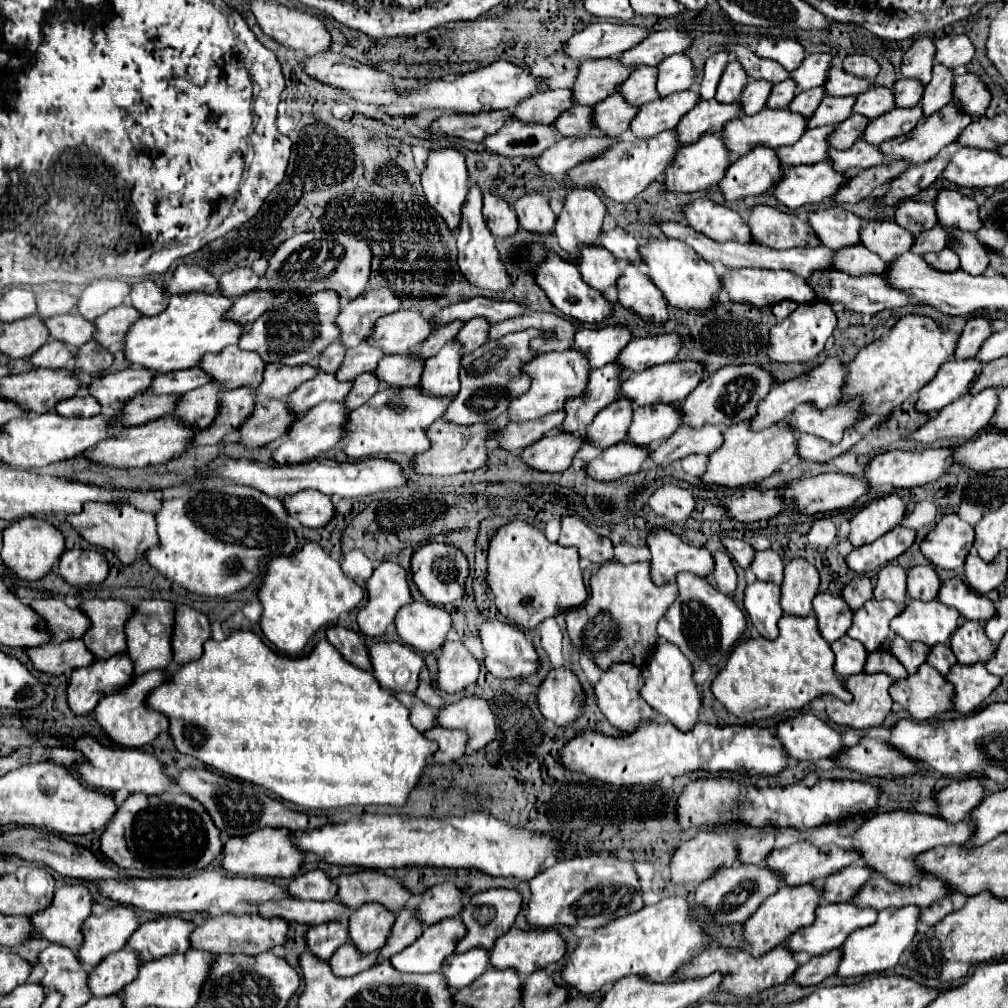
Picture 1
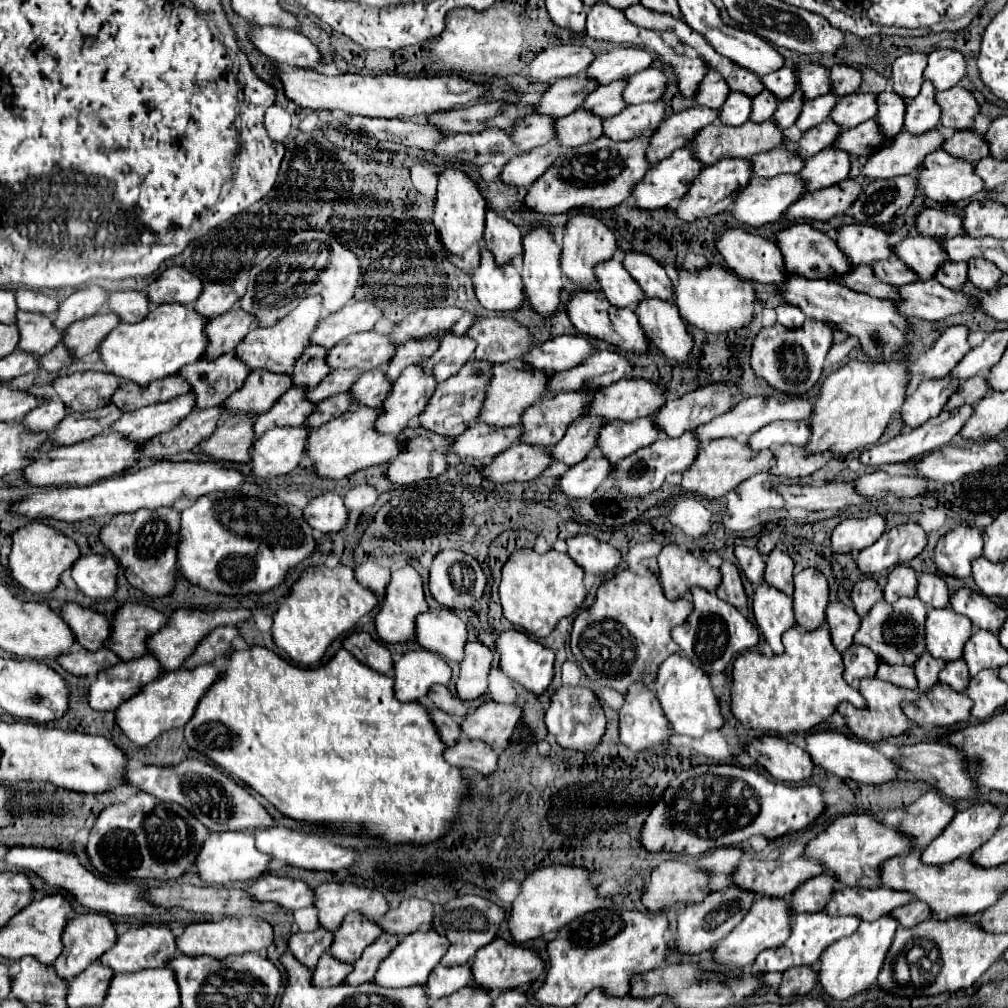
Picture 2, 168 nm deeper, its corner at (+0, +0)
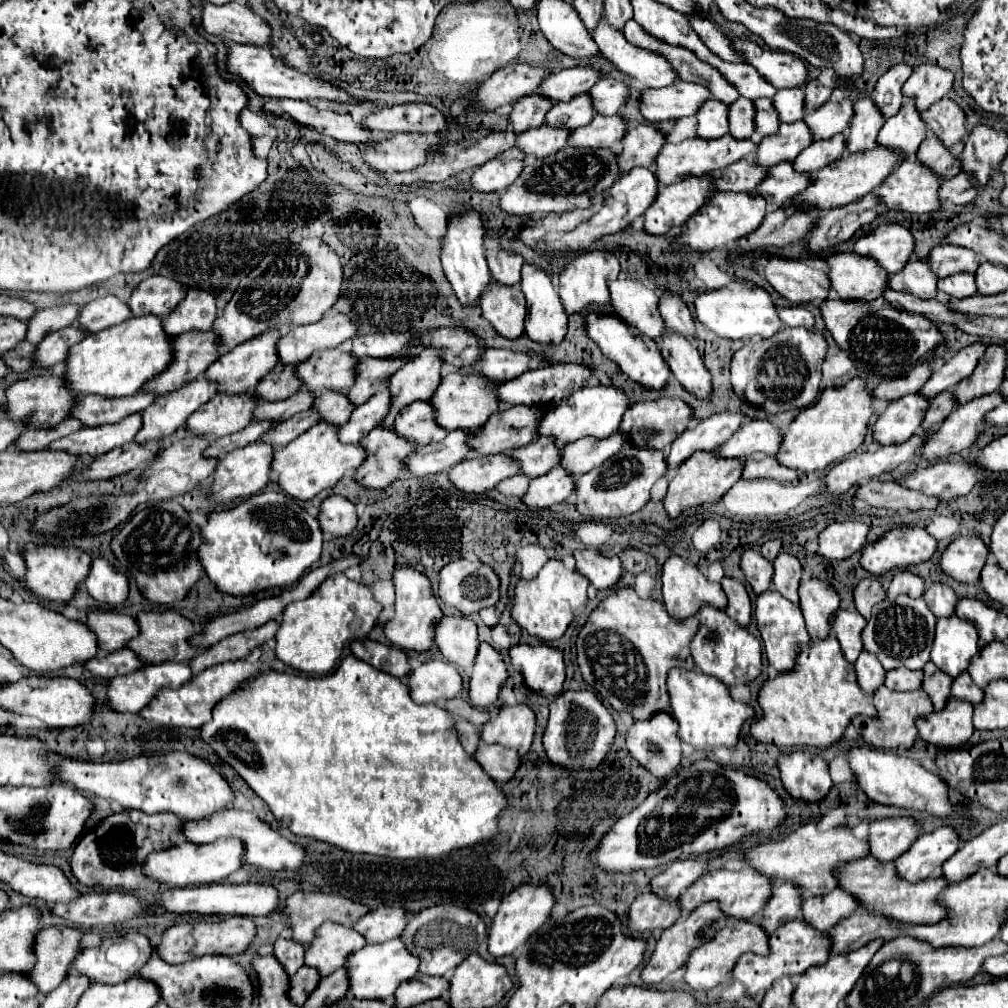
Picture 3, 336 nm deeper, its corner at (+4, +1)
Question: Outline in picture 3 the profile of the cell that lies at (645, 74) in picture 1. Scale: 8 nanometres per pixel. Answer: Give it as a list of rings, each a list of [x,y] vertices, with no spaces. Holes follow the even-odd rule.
[[[584,93],[580,97],[572,97],[572,101],[566,103],[554,103],[552,109],[546,113],[546,125],[550,127],[562,127],[562,129],[576,129],[582,125],[588,125],[594,117],[594,109],[590,103],[590,97]]]

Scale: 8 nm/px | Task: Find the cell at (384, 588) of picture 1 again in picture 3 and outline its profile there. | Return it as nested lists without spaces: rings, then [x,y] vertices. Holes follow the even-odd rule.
[[[406,567],[394,573],[396,585],[396,615],[384,627],[386,637],[400,649],[408,651],[428,651],[434,645],[434,625],[444,617],[440,605],[432,593],[432,583],[420,571]]]

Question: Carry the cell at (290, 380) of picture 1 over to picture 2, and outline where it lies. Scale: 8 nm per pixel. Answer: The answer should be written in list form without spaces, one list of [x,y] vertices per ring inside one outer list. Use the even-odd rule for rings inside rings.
[[[254,370],[246,378],[244,386],[236,390],[224,406],[228,410],[244,410],[262,414],[274,406],[274,402],[292,388],[286,374],[272,374],[268,370]]]

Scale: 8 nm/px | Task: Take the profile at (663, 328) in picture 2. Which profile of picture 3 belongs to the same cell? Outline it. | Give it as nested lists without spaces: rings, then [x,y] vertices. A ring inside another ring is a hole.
[[[678,333],[662,337],[660,349],[680,385],[698,399],[708,399],[712,393],[712,379],[698,349]]]

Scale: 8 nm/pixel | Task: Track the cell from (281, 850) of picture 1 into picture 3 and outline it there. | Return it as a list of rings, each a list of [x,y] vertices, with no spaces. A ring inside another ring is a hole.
[[[174,839],[168,849],[156,851],[144,859],[144,875],[152,881],[166,883],[170,887],[188,887],[188,885],[208,885],[224,881],[230,873],[242,867],[244,845],[238,839],[216,839],[214,843],[194,845],[184,839]]]

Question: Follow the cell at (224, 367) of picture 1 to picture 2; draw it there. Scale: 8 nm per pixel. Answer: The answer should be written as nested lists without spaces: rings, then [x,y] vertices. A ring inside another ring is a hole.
[[[236,352],[222,354],[216,360],[200,358],[180,370],[180,374],[192,384],[192,392],[196,392],[196,406],[210,408],[220,406],[224,398],[234,394],[250,370],[244,360],[236,358]]]

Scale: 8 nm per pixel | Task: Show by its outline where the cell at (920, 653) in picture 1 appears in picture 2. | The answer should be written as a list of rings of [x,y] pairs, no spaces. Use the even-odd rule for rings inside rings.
[[[928,652],[922,654],[916,660],[914,672],[916,672],[916,678],[918,678],[918,690],[920,692],[930,690],[938,682],[938,672],[944,668],[944,664],[946,662],[940,662],[938,658],[932,658]]]

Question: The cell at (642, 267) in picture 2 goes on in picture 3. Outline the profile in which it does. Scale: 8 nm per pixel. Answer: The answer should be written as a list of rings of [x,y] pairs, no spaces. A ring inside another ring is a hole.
[[[668,295],[660,299],[660,313],[666,321],[666,329],[672,333],[678,333],[686,339],[694,339],[696,337],[696,325],[694,319],[686,307],[686,303],[682,301],[680,295]]]

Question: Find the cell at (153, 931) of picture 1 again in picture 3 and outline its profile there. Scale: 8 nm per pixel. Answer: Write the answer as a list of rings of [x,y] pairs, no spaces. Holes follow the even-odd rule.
[[[128,933],[128,935],[116,935],[116,937],[104,937],[102,943],[98,947],[92,949],[84,949],[76,955],[74,963],[70,965],[68,973],[76,971],[84,977],[88,977],[92,983],[122,983],[128,977],[134,977],[138,973],[138,969],[148,961],[148,957],[154,955],[154,947],[150,945],[150,941],[140,935],[140,933]]]

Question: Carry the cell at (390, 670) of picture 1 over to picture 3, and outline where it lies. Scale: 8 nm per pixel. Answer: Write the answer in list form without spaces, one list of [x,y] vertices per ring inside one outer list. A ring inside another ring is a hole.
[[[426,661],[408,677],[412,699],[420,705],[444,703],[462,691],[462,677],[452,663]]]

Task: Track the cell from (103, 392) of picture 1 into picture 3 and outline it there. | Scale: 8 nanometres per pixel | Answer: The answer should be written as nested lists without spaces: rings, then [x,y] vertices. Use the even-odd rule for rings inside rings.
[[[46,375],[46,377],[30,377],[10,385],[6,389],[6,399],[2,409],[12,421],[28,419],[36,427],[54,427],[56,423],[68,417],[72,401],[74,401],[74,395],[68,389],[64,389],[64,377]]]

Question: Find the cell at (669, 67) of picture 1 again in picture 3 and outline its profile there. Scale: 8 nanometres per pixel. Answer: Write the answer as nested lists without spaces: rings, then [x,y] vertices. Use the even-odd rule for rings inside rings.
[[[602,79],[596,85],[592,85],[592,89],[588,89],[586,95],[590,95],[590,101],[598,115],[616,115],[626,103],[628,89],[622,81]]]

